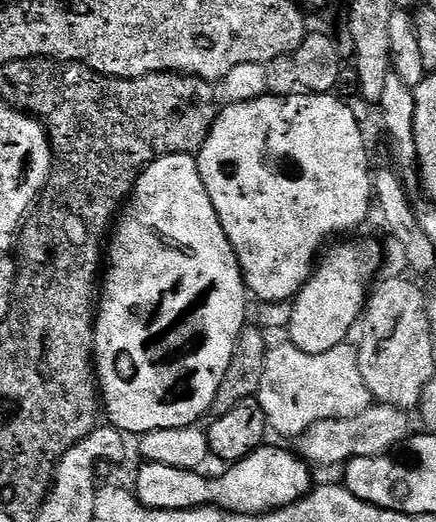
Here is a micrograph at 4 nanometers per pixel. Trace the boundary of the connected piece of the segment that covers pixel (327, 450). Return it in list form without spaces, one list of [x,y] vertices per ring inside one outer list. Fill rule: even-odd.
[[[374,403],[354,418],[324,420],[307,429],[297,438],[297,454],[309,464],[344,465],[348,460],[360,456],[372,456],[391,452],[398,443],[403,444],[412,433],[409,415],[403,408]]]

